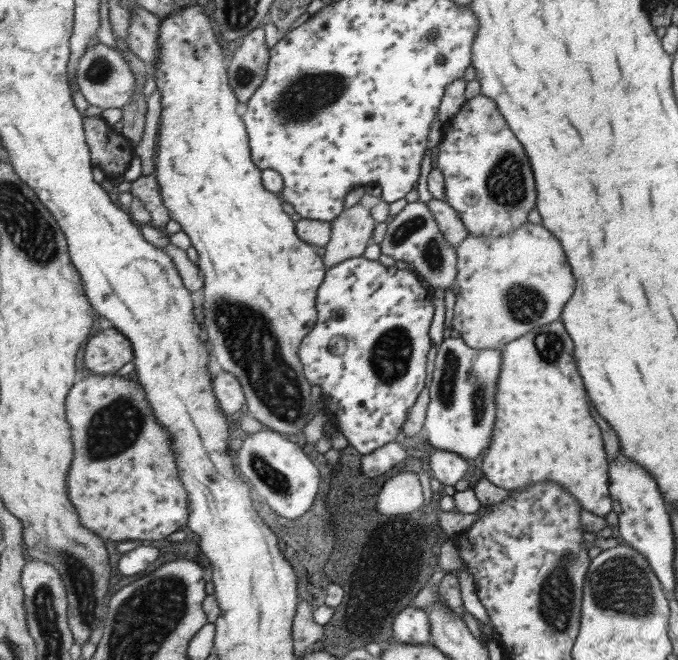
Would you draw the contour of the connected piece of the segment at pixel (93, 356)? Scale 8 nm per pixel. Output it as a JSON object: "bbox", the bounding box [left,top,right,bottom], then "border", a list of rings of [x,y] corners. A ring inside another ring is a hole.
{"bbox":[84,326,135,375],"border":[[[114,326],[99,330],[84,349],[85,375],[115,375],[135,358],[131,339]]]}

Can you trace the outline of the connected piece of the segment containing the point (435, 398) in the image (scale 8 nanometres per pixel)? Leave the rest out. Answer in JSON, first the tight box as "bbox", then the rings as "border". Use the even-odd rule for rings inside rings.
{"bbox":[424,336,503,461],"border":[[[461,336],[449,337],[440,344],[429,386],[431,402],[424,426],[428,443],[447,452],[457,452],[468,461],[478,460],[489,450],[498,422],[495,398],[502,367],[503,348],[475,349]]]}

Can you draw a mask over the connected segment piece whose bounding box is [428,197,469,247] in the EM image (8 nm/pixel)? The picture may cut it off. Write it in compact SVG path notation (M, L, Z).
M435 197L428 202L428 208L434 214L449 243L458 247L469 233L467 225L459 217L457 210L452 208L446 200L442 201Z

